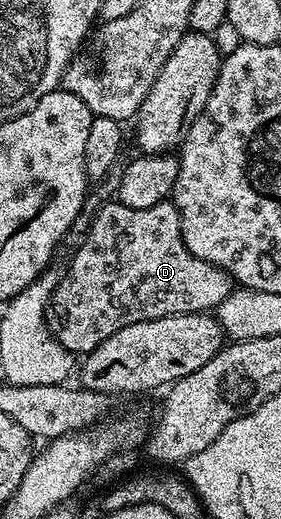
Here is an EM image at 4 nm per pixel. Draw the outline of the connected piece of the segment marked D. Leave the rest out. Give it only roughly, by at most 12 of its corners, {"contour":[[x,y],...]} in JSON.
{"contour":[[169,199],[94,216],[46,306],[71,354],[209,313],[230,275]]}

